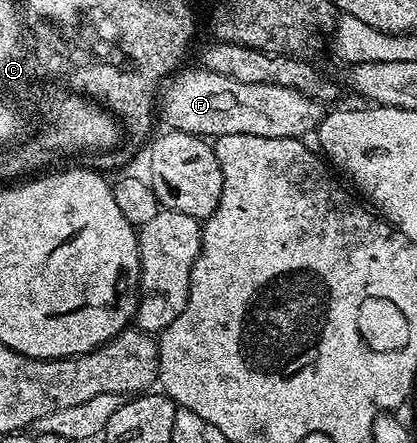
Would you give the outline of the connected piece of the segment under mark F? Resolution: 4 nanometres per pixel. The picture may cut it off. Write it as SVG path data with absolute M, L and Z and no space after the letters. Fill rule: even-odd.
M180 68L164 79L158 93L158 118L167 129L181 130L187 134L221 138L224 134L249 134L250 136L270 136L271 138L303 139L319 127L324 119L325 107L308 98L292 87L280 87L276 83L240 83L238 80L215 74L206 69Z

